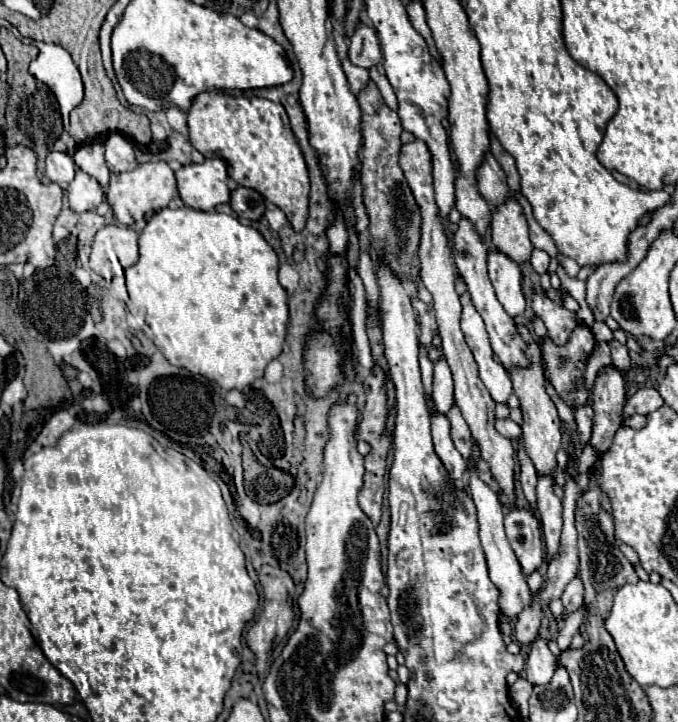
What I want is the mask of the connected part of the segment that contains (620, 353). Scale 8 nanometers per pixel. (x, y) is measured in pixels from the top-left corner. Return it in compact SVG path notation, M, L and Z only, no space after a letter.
M613 341L613 367L621 373L625 373L629 367L629 351L619 341Z

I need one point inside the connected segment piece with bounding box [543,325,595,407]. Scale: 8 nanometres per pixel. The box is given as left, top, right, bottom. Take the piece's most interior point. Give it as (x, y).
(564, 363)

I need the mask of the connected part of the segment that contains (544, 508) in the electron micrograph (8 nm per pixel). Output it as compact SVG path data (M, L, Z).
M547 475L539 477L537 483L537 499L539 499L539 519L543 527L543 541L547 549L547 561L555 557L559 549L559 537L561 537L561 499L553 493L553 479Z

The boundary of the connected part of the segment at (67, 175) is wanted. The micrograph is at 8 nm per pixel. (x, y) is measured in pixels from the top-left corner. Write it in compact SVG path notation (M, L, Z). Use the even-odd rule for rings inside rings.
M51 151L47 155L47 167L45 167L45 175L59 185L69 185L75 173L75 163L67 153L61 151Z

